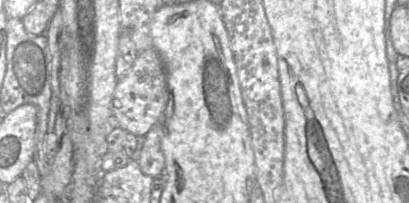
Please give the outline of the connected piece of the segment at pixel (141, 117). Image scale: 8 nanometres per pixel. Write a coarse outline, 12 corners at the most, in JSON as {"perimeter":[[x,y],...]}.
{"perimeter":[[154,48],[139,52],[113,94],[118,127],[145,137],[159,124],[167,77]]}

